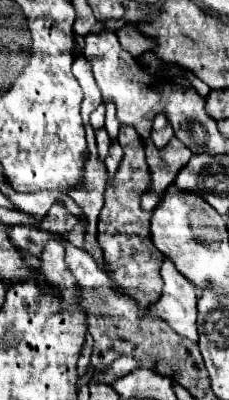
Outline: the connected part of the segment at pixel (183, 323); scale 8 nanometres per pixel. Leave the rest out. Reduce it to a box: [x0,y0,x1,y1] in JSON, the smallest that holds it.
[155,258,199,342]

